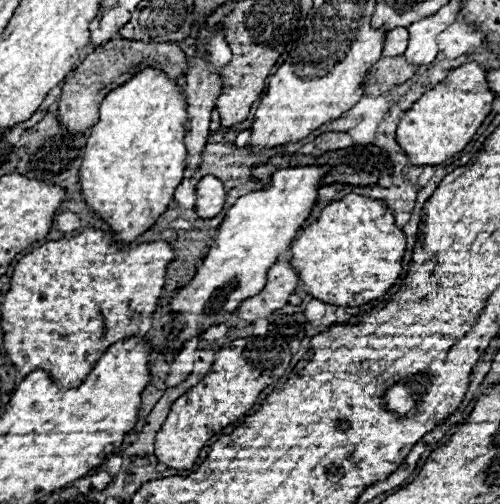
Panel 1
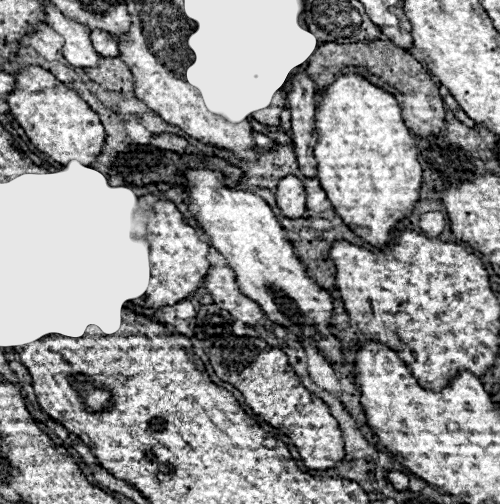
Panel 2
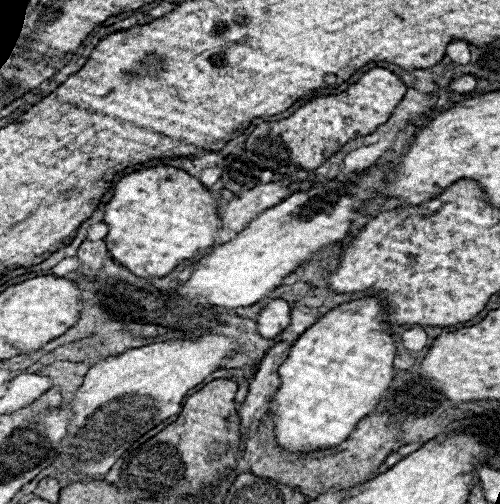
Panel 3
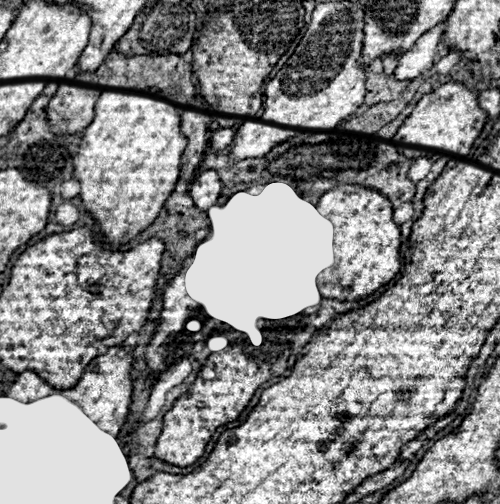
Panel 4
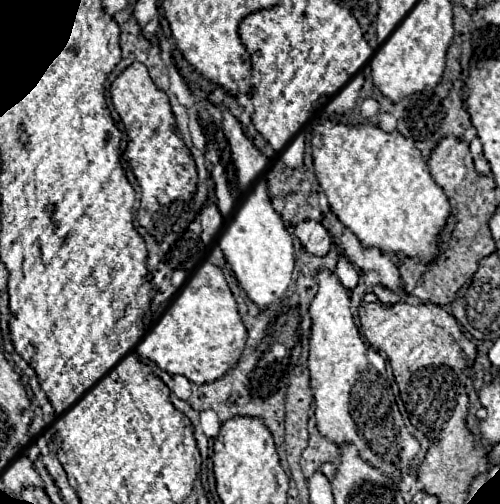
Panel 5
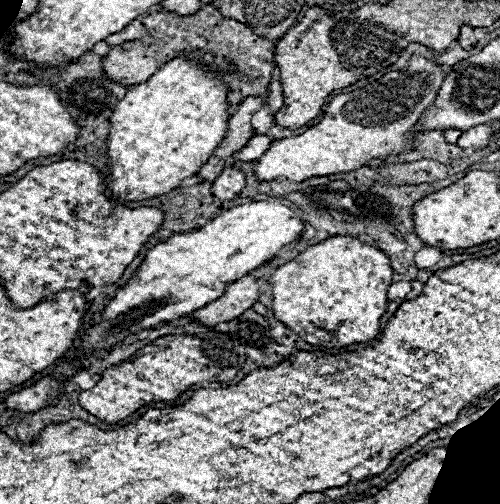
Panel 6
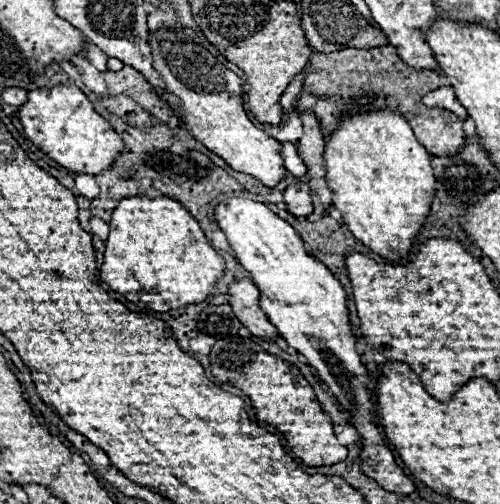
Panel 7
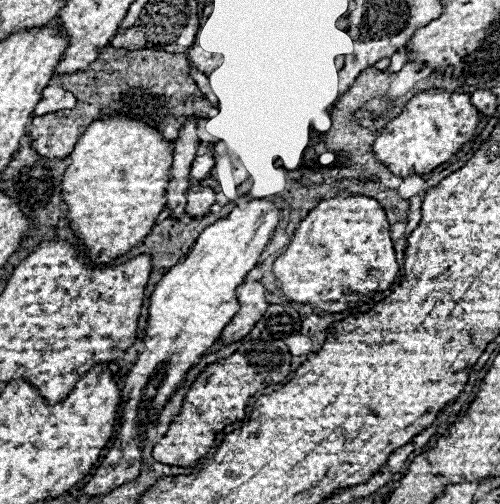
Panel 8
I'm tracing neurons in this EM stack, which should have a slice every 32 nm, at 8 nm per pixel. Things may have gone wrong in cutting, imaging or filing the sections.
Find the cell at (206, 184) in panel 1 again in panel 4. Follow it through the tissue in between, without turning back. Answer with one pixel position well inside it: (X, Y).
(206, 191)

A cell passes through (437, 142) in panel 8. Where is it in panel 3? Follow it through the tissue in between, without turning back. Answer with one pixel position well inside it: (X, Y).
(27, 314)

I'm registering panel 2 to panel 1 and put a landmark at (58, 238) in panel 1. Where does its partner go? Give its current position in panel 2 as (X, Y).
(441, 238)

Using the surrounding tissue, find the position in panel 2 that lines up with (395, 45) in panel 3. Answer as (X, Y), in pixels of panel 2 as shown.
(320, 495)

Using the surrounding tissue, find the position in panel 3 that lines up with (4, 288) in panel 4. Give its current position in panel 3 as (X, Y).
(496, 293)

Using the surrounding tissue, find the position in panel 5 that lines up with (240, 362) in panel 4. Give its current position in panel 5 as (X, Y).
(174, 191)

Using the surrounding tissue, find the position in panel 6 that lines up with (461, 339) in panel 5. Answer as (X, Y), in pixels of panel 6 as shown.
(304, 22)

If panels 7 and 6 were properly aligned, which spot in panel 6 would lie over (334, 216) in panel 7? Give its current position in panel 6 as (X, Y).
(187, 184)

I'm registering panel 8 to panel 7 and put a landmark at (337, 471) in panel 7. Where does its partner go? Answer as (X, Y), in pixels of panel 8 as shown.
(162, 471)

